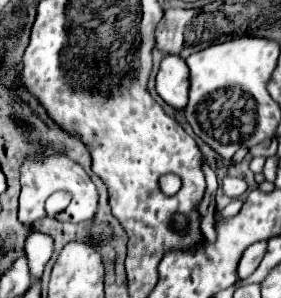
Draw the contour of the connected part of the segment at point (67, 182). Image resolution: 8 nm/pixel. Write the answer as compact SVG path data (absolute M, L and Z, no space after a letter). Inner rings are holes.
M61 154L46 157L44 162L24 164L20 168L20 184L22 184L22 192L20 192L18 218L20 218L20 222L26 222L26 224L32 224L32 222L46 216L46 198L60 188L64 188L72 194L72 202L66 210L66 214L72 222L90 222L92 216L94 216L94 208L98 206L98 192L96 192L96 186L92 184L92 180L90 180L90 176L84 172L84 168L80 164L72 162L70 158Z

